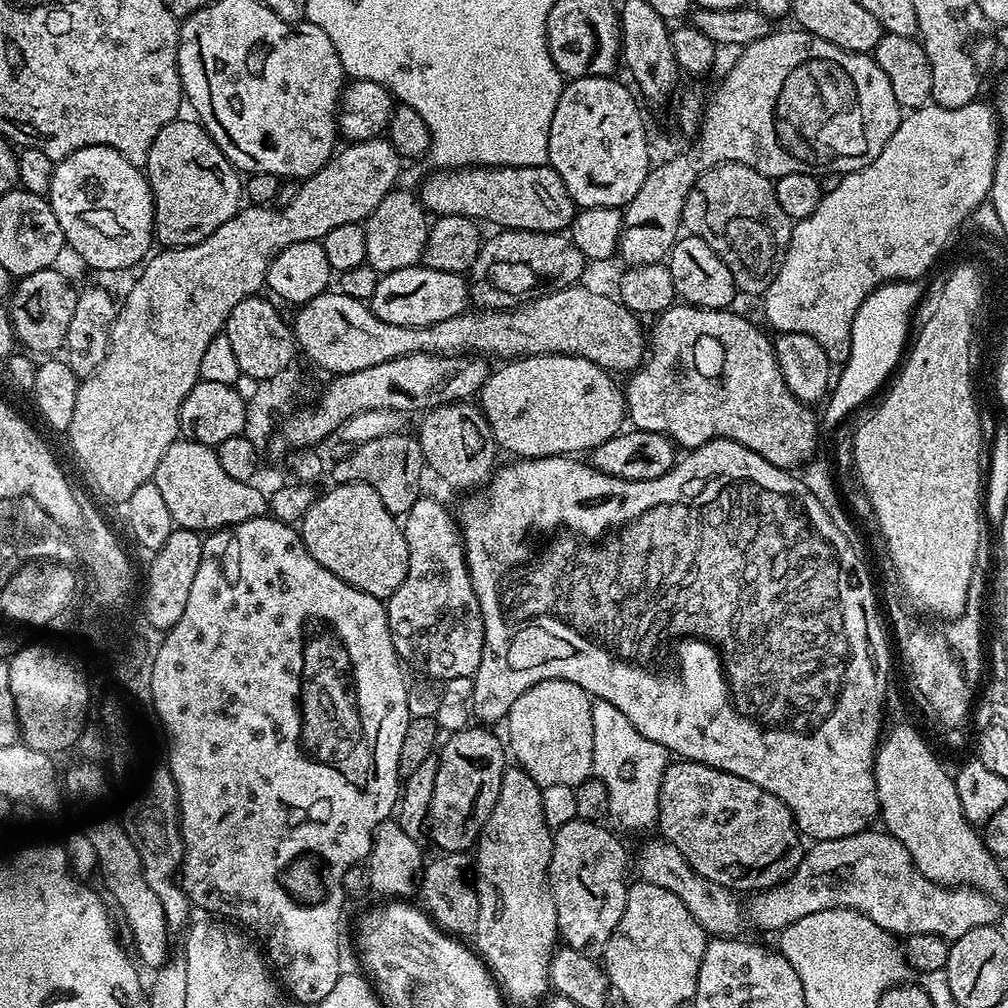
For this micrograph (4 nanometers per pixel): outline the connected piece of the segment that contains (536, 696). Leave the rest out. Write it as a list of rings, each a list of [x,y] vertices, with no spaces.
[[[569,680],[538,682],[508,708],[506,744],[515,763],[540,788],[546,786],[580,786],[587,776],[593,775],[594,758],[594,700],[582,686]]]

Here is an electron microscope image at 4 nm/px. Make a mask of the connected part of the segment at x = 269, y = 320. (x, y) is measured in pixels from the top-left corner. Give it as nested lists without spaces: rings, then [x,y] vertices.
[[[263,295],[248,296],[234,310],[230,310],[230,318],[224,323],[223,336],[230,338],[230,346],[234,349],[234,358],[238,358],[238,366],[245,377],[252,382],[273,378],[286,371],[292,364],[292,355],[297,355],[296,337],[292,335],[289,321],[280,317],[277,305],[271,299],[263,300]]]

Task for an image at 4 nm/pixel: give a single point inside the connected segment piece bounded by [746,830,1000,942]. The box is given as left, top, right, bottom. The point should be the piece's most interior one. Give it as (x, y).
(871, 872)

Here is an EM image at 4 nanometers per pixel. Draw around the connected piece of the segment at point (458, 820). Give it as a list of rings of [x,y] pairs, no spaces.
[[[467,726],[447,737],[438,748],[434,798],[430,798],[427,827],[432,827],[432,840],[441,853],[467,853],[480,838],[494,802],[502,790],[502,774],[506,767],[506,744],[488,726]]]

